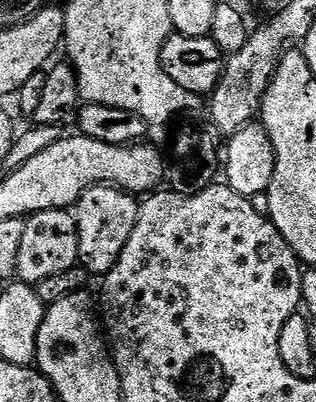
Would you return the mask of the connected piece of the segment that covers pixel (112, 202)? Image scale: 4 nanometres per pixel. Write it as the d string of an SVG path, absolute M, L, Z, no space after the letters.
M107 184L89 186L88 191L76 202L74 213L78 228L79 265L85 268L89 275L106 275L114 268L114 264L118 264L118 256L122 256L126 240L130 240L130 232L134 232L139 211L140 202L137 195L128 194Z

